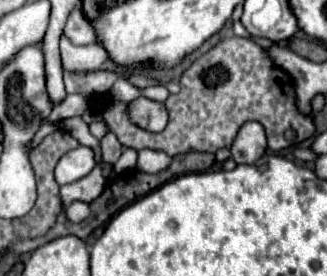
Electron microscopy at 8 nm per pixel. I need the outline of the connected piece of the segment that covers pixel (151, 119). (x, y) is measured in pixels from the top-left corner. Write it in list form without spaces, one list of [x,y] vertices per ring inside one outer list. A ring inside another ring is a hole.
[[[136,98],[128,102],[130,106],[130,120],[148,130],[148,132],[162,132],[168,124],[168,112],[166,106],[148,98]]]

